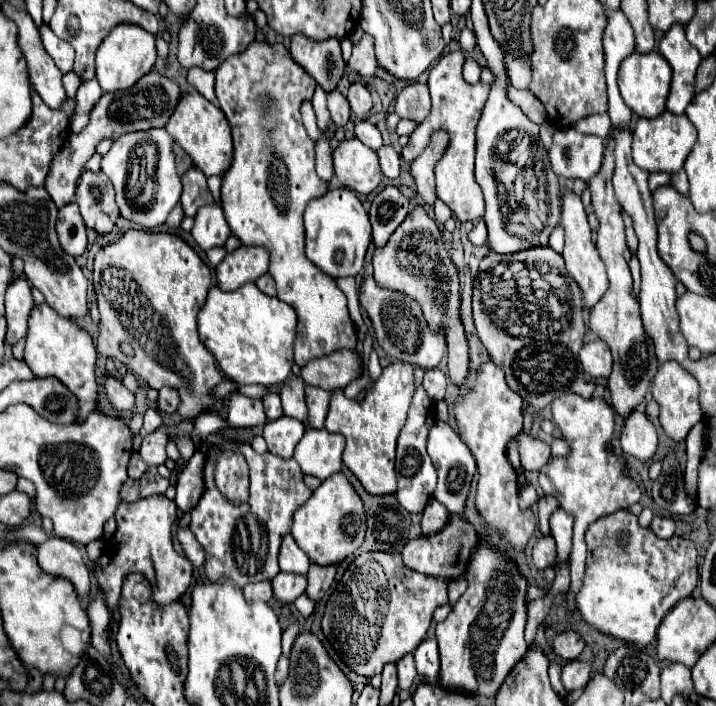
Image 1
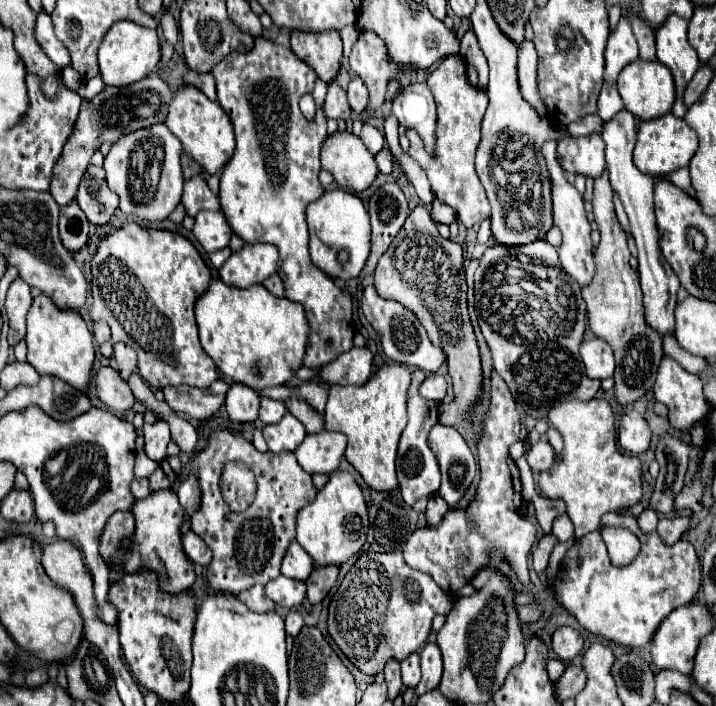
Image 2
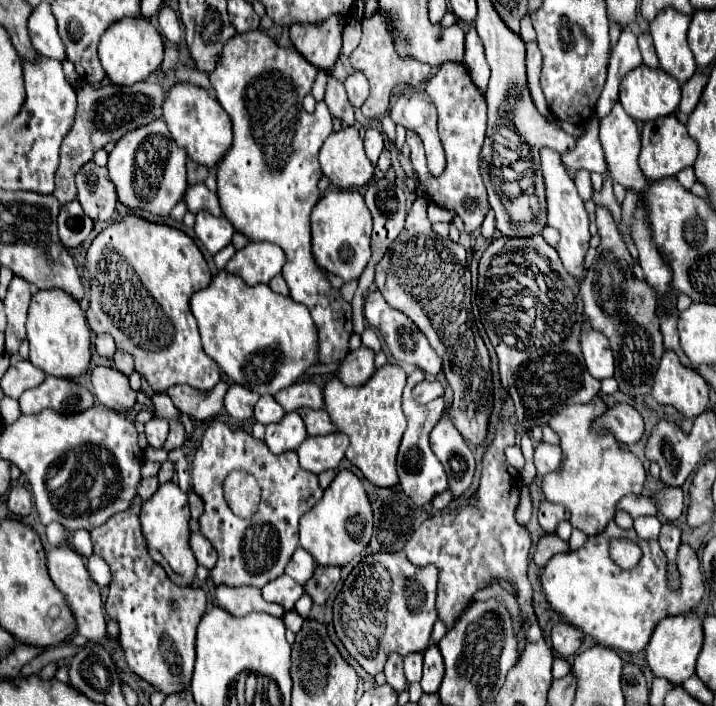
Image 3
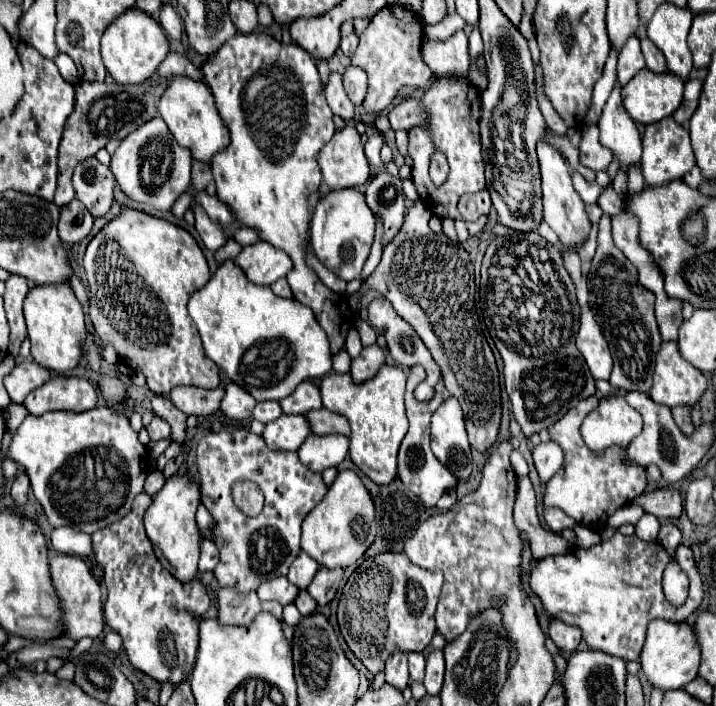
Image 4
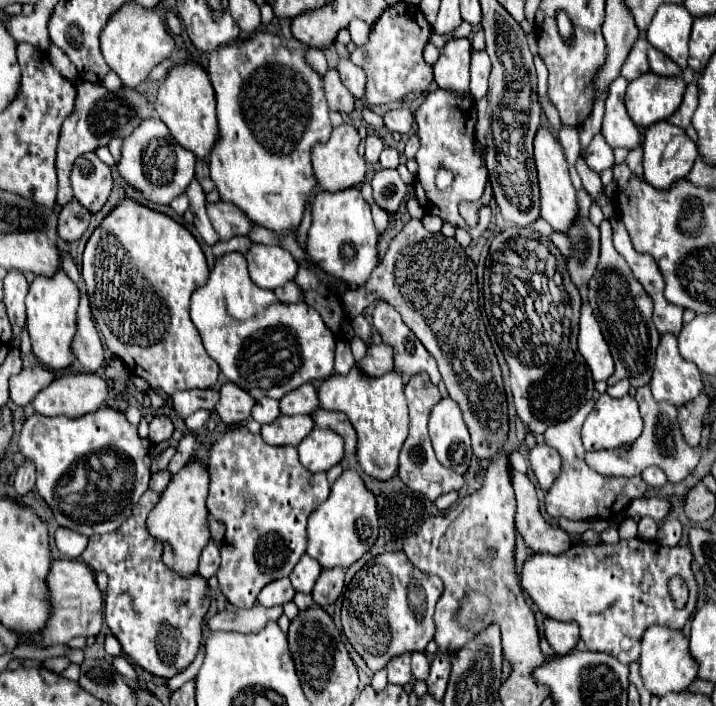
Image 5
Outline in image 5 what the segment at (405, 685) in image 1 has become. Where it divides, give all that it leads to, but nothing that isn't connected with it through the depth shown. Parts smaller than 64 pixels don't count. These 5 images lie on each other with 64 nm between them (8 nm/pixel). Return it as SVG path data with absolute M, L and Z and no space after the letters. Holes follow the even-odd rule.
M412 652L412 676L416 680L426 680L428 678L428 658L424 652Z

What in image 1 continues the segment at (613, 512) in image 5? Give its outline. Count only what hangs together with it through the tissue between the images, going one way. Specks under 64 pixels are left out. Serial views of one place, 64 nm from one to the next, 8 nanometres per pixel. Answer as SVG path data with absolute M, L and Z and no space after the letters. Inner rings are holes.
M560 392L552 402L552 416L554 424L560 428L566 442L572 446L572 454L568 458L554 456L540 472L540 486L544 494L554 496L558 504L574 516L570 576L572 580L582 584L584 564L586 564L584 532L600 516L612 514L620 508L628 508L630 504L638 502L640 488L630 476L624 474L624 460L604 450L604 444L610 442L614 430L614 412L602 398L584 400L576 394Z

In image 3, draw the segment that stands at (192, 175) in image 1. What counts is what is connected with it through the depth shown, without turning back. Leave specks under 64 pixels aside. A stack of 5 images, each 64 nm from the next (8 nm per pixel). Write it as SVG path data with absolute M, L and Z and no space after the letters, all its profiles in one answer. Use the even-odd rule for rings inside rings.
M202 182L192 184L192 186L186 188L184 202L186 202L188 212L198 212L202 208L202 210L208 210L214 216L222 216L222 210L220 210L220 204L218 204L218 196L214 192L210 192L206 188L206 184L202 184Z

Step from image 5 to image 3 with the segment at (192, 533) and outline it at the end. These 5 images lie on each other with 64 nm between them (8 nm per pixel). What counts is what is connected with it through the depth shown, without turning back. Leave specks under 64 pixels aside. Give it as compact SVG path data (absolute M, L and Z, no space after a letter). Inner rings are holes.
M168 482L164 486L160 486L152 498L142 502L140 508L140 524L142 524L142 534L146 538L148 550L156 550L164 556L164 560L168 562L168 566L172 568L174 576L174 584L178 586L190 586L196 580L196 560L192 556L192 550L188 548L188 536L190 536L190 528L188 528L188 516L190 516L190 508L186 502L184 492L174 484ZM152 510L152 512L148 512ZM172 518L172 520L170 520Z

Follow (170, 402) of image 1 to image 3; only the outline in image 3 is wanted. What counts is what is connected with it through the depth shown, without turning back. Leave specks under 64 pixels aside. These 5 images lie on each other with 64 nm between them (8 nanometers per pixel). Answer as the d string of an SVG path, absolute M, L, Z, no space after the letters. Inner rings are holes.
M220 380L208 392L194 390L192 386L170 386L166 390L166 394L170 396L174 406L182 414L188 414L194 420L208 420L222 410L226 390L228 390L228 384L224 380Z

